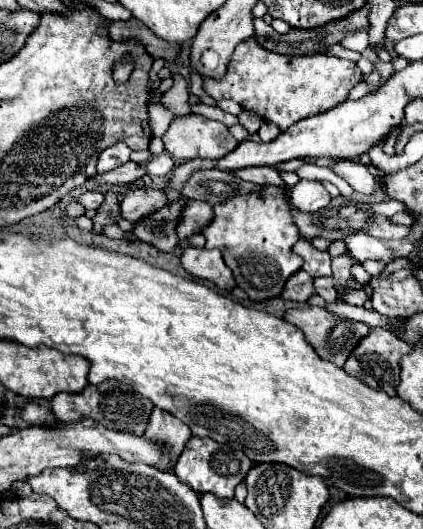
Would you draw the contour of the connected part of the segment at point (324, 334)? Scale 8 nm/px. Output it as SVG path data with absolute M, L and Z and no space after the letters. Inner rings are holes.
M306 307L306 309L288 309L284 315L286 321L294 323L298 329L302 329L306 341L316 349L316 353L322 359L332 361L334 365L342 367L346 363L346 359L350 357L350 353L354 351L354 347L370 333L370 327L366 327L366 323L358 323L352 319L342 319L336 315L330 315L324 307Z

